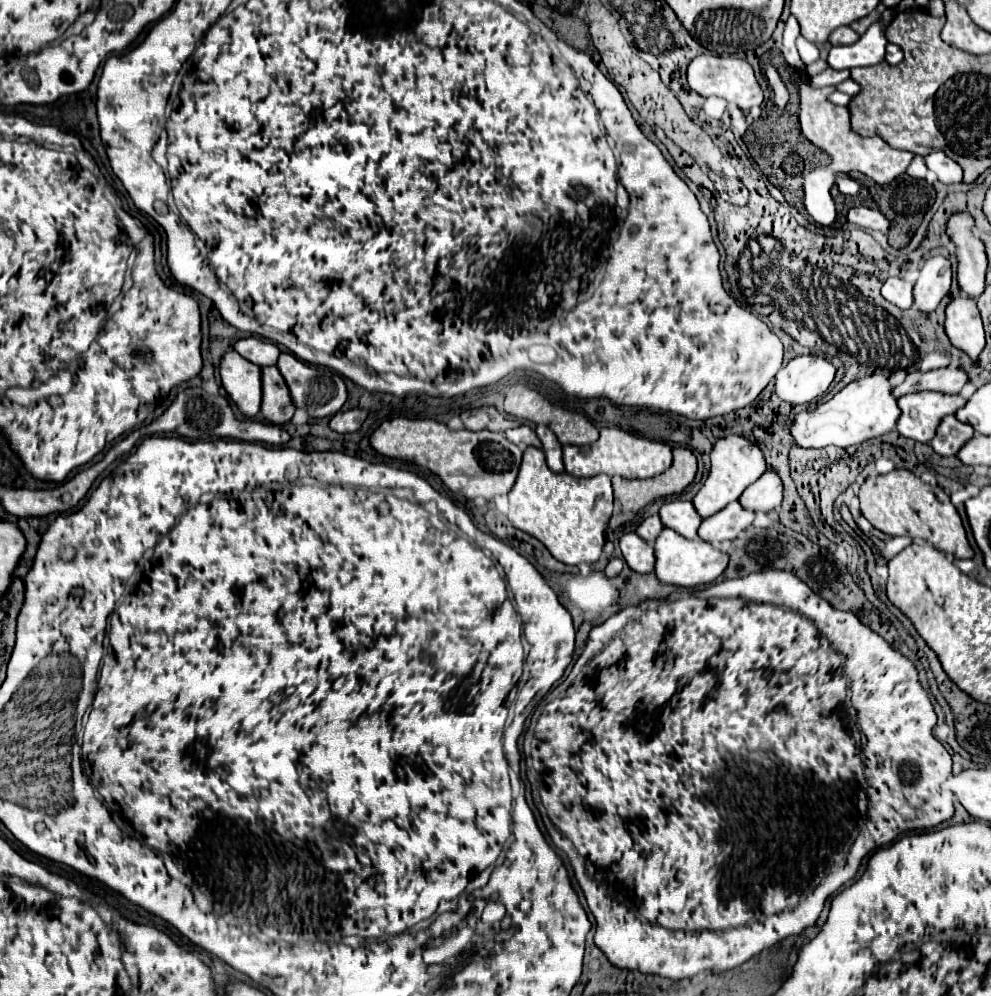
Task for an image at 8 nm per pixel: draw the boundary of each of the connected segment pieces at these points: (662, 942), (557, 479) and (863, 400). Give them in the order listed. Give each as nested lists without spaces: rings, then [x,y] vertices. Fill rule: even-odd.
[[[763,570],[759,574],[751,574],[751,576],[745,576],[736,579],[724,579],[719,584],[711,584],[706,586],[701,591],[692,593],[691,589],[686,589],[670,594],[665,599],[650,599],[639,606],[631,606],[623,609],[619,614],[611,616],[609,620],[605,620],[601,626],[595,626],[589,634],[589,640],[587,640],[587,646],[583,650],[583,654],[579,656],[579,660],[575,662],[573,666],[573,672],[571,676],[550,691],[545,697],[545,712],[541,714],[541,718],[537,720],[537,726],[535,726],[535,734],[539,738],[539,754],[541,754],[541,762],[545,766],[543,770],[543,784],[540,780],[540,775],[530,765],[529,757],[525,758],[527,765],[527,780],[530,782],[532,790],[532,797],[534,804],[540,811],[543,823],[546,827],[550,837],[553,838],[555,846],[563,851],[566,856],[571,859],[570,863],[573,867],[573,872],[583,894],[585,894],[585,900],[589,904],[589,910],[593,912],[595,916],[595,944],[605,952],[605,956],[609,958],[611,964],[619,966],[619,968],[629,968],[629,970],[641,970],[645,974],[659,974],[659,976],[665,976],[665,978],[671,978],[671,980],[683,980],[683,978],[691,978],[691,976],[697,976],[701,974],[703,970],[707,972],[725,972],[725,970],[731,970],[731,968],[737,968],[741,966],[743,962],[747,962],[751,956],[759,954],[761,950],[773,946],[775,942],[787,938],[787,936],[795,936],[795,934],[801,934],[805,928],[813,926],[817,920],[819,920],[819,914],[823,910],[823,902],[831,897],[831,894],[835,894],[841,886],[845,886],[849,880],[855,878],[855,874],[859,872],[861,868],[861,862],[871,854],[875,852],[877,848],[885,846],[885,844],[891,844],[897,836],[909,832],[909,830],[929,830],[929,828],[935,828],[939,824],[943,824],[945,820],[949,820],[953,816],[953,794],[941,794],[941,784],[951,776],[951,768],[953,768],[953,760],[949,756],[949,752],[943,748],[943,744],[933,736],[933,726],[937,722],[937,716],[935,716],[935,710],[933,710],[933,704],[927,696],[927,692],[921,688],[919,684],[919,678],[917,678],[917,670],[913,666],[913,662],[909,658],[905,658],[901,652],[893,650],[881,636],[877,636],[871,628],[863,626],[859,622],[859,618],[853,614],[853,612],[841,612],[841,610],[835,610],[827,600],[823,600],[821,596],[817,596],[807,584],[803,584],[797,576],[791,576],[791,572],[779,572],[779,570]],[[859,734],[863,736],[863,740],[867,740],[867,798],[869,798],[869,804],[867,804],[867,812],[865,812],[865,766],[863,766],[863,754],[861,754],[861,742],[859,742]]]
[[[529,446],[523,452],[523,462],[521,462],[521,468],[519,468],[517,482],[515,482],[513,490],[509,492],[509,514],[507,514],[507,518],[515,528],[519,528],[519,530],[531,534],[539,542],[543,542],[547,546],[547,550],[553,554],[553,558],[557,558],[563,564],[577,566],[581,563],[593,564],[601,558],[606,542],[606,523],[612,516],[613,507],[614,495],[611,478],[607,478],[605,474],[597,474],[595,478],[575,478],[567,472],[551,472],[545,464],[543,452],[539,448]]]
[[[873,374],[849,382],[831,400],[819,404],[815,410],[797,414],[791,424],[791,436],[799,448],[827,448],[831,444],[847,448],[895,430],[897,418],[899,418],[899,406],[897,400],[891,396],[887,378],[881,374]]]

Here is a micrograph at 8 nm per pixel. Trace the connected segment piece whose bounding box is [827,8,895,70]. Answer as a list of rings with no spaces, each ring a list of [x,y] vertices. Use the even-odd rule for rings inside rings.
[[[885,10],[881,14],[881,28],[871,26],[855,44],[851,46],[833,46],[829,52],[829,66],[835,70],[851,70],[857,66],[873,66],[885,60],[885,46],[887,46],[887,38],[885,38],[885,28],[887,24],[893,20],[895,12]]]

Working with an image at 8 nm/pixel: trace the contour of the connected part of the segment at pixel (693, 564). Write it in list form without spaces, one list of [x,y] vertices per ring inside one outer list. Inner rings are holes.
[[[665,528],[659,538],[655,540],[655,574],[661,582],[673,584],[673,586],[683,586],[683,588],[695,588],[713,582],[717,576],[723,574],[723,570],[729,564],[729,554],[713,548],[709,542],[695,538],[695,540],[685,540],[679,536],[675,530]]]

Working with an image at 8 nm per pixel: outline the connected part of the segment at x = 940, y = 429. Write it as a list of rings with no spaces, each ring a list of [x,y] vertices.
[[[945,416],[937,426],[931,448],[941,456],[955,456],[961,446],[973,436],[973,428],[955,420],[955,416]]]

